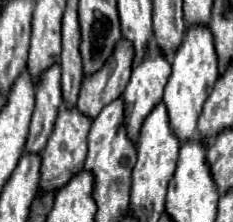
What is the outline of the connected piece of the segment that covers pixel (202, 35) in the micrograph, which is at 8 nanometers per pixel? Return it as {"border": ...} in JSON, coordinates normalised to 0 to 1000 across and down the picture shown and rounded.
{"border":[[[820,117],[794,144],[785,198],[751,234],[742,324],[725,342],[725,369],[700,423],[700,468],[717,486],[725,568],[777,649],[837,622],[845,541],[871,505],[880,450],[897,441],[914,405],[923,360],[931,360],[931,252],[923,252],[923,198],[906,171],[906,135],[888,117]]]}

